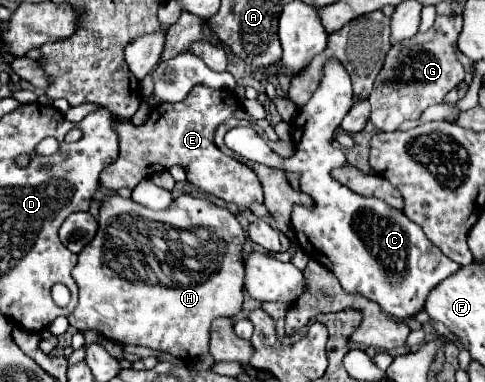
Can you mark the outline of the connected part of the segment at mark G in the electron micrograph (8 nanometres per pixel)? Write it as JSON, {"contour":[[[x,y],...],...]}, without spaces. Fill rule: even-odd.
{"contour":[[[437,16],[427,32],[417,32],[413,38],[397,42],[387,52],[385,64],[375,78],[371,102],[371,118],[375,130],[393,132],[407,120],[419,120],[427,106],[443,102],[465,78],[465,68],[455,54],[457,36],[461,32],[461,16]]]}

